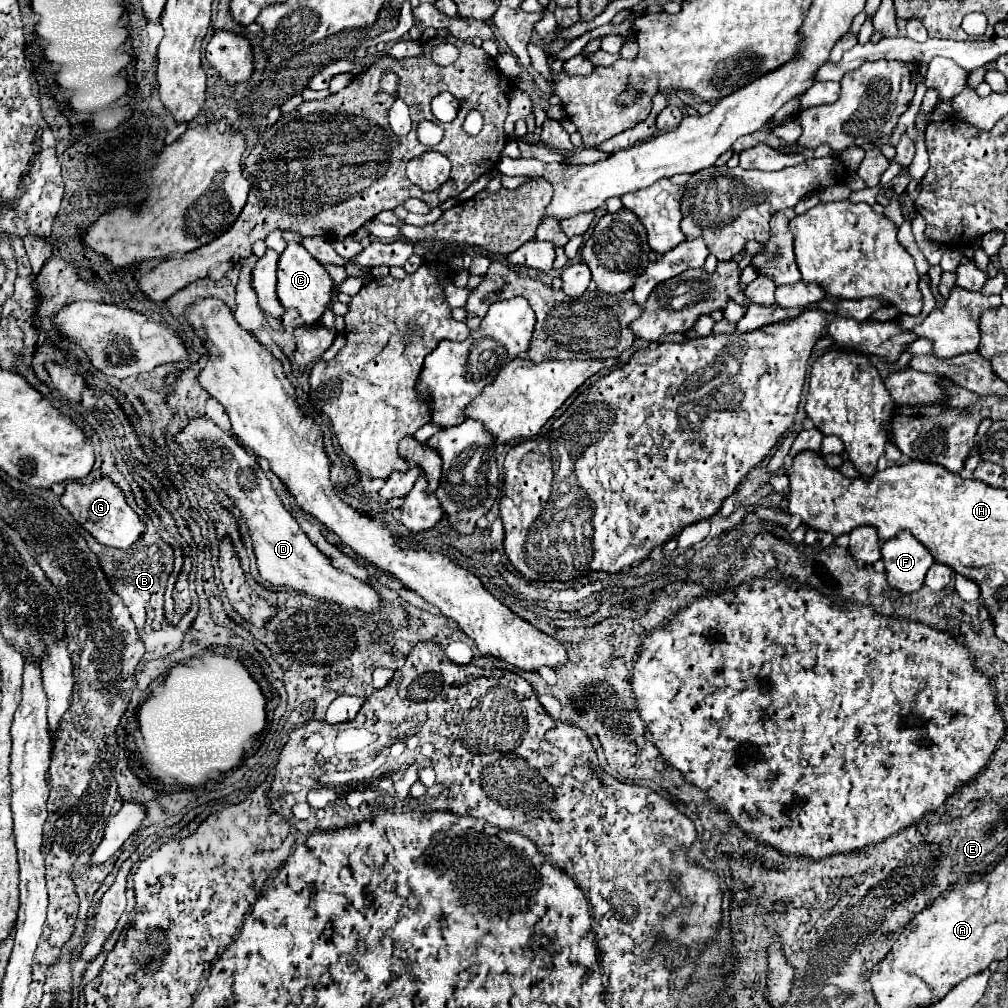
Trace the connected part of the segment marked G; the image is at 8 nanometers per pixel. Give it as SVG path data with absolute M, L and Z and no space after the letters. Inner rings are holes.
M107 476L93 480L91 484L69 482L65 486L65 494L61 496L61 504L73 514L73 518L85 526L85 530L95 536L101 544L113 548L129 548L145 530L145 524L137 516L137 512L127 504L123 490Z

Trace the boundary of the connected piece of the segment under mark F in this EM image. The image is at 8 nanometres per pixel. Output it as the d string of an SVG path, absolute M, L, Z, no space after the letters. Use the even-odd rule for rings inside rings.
M899 532L881 548L887 582L903 594L917 592L923 586L929 566L935 562L929 550L909 532Z

